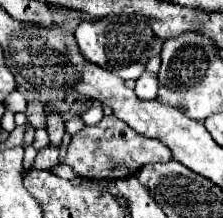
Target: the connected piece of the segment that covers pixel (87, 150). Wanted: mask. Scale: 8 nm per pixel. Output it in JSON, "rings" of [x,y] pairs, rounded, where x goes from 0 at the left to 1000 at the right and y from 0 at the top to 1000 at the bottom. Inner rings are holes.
{"rings":[[[498,528],[498,537],[462,537],[435,573],[372,583],[345,619],[327,619],[300,674],[291,748],[318,757],[336,794],[354,794],[354,812],[372,821],[516,830],[516,821],[561,821],[605,803],[641,757],[749,748],[758,729],[776,729],[767,693],[722,647],[605,610],[543,546]]]}

